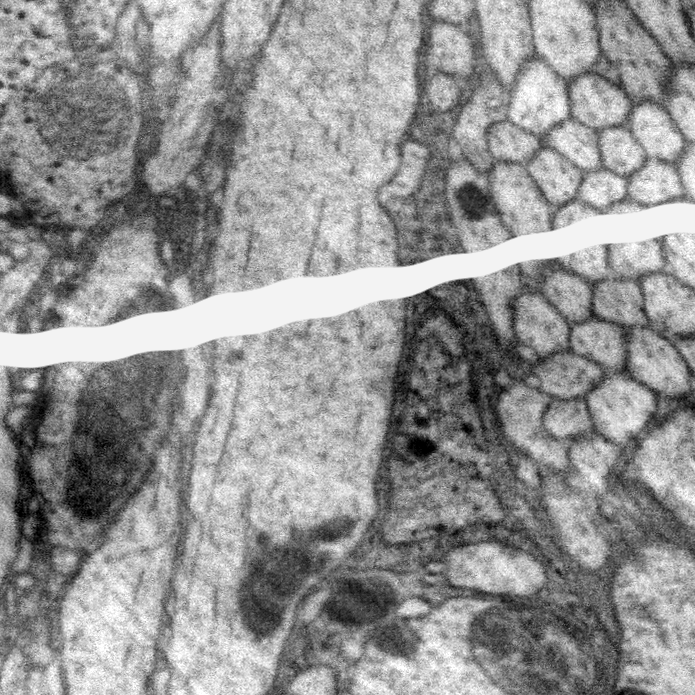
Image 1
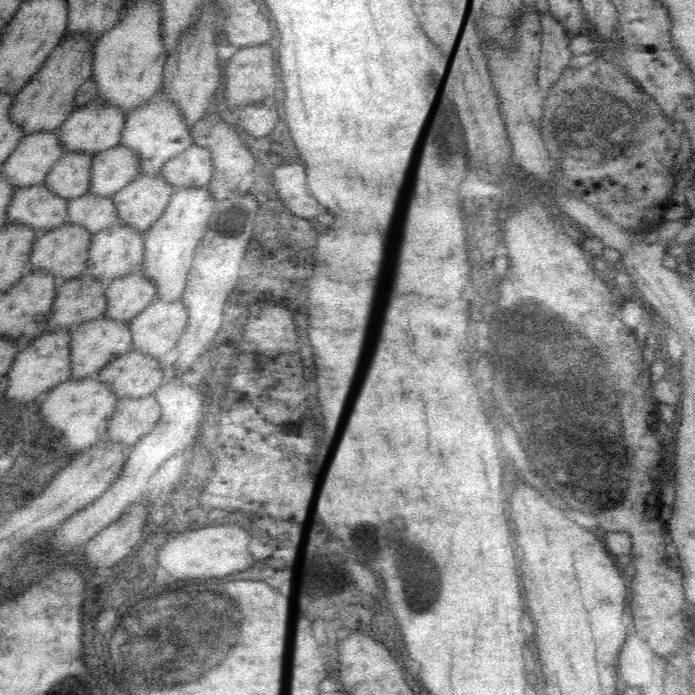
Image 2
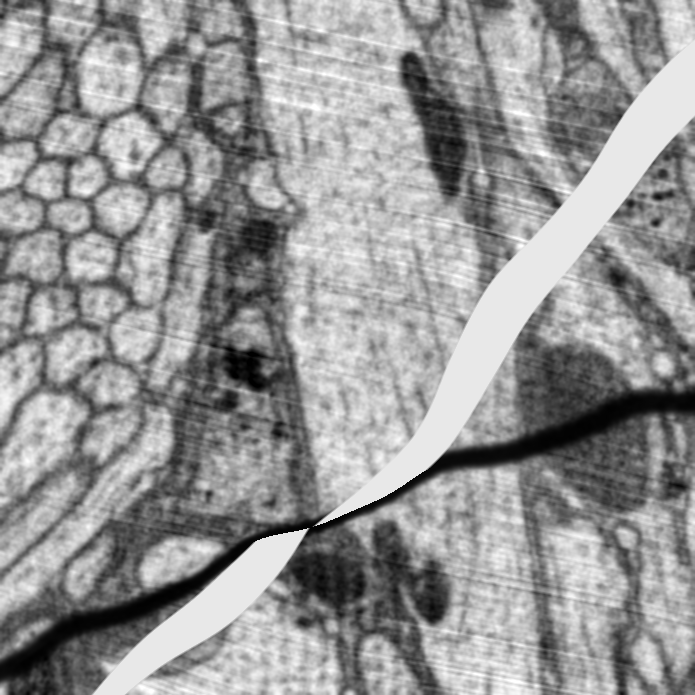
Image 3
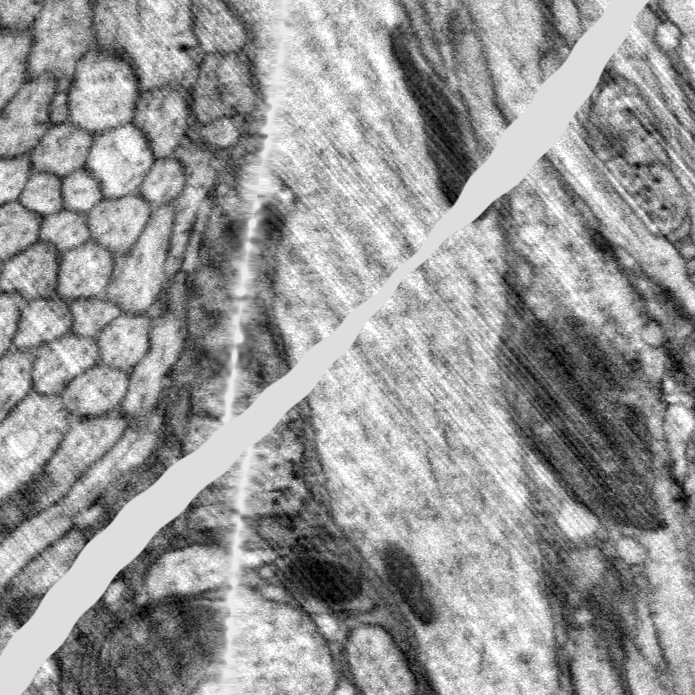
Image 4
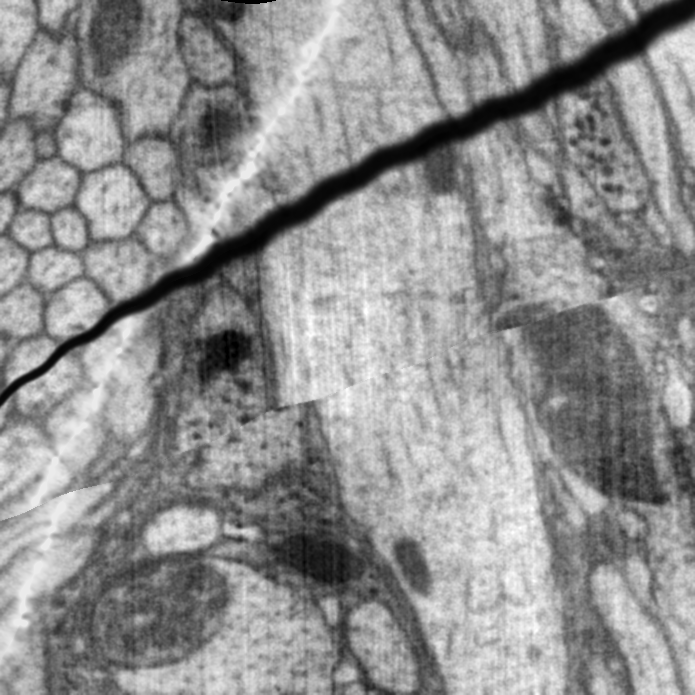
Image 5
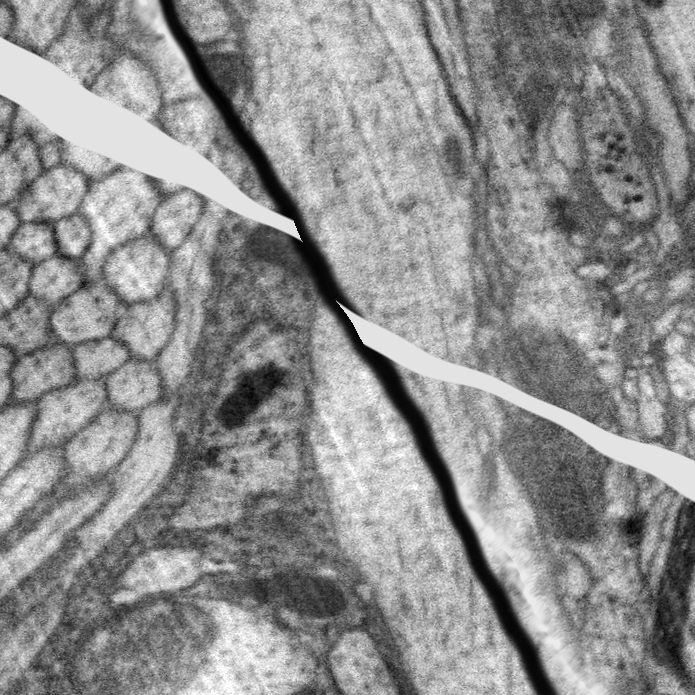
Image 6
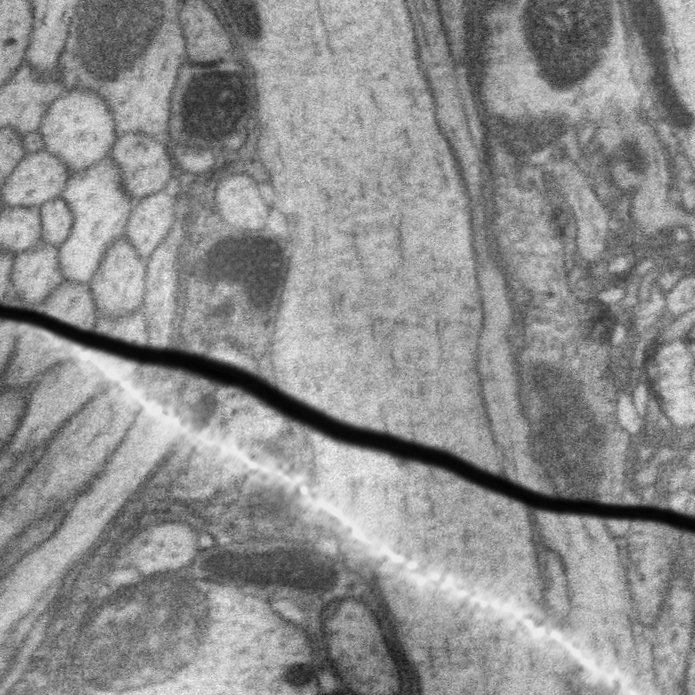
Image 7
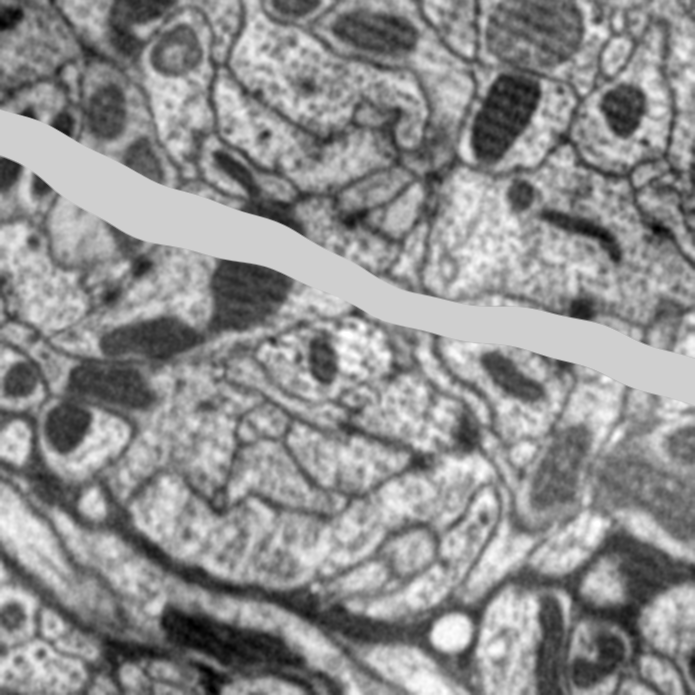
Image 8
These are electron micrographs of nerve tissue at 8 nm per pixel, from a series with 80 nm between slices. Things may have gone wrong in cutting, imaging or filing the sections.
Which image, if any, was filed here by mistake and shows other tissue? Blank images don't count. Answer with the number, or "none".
8

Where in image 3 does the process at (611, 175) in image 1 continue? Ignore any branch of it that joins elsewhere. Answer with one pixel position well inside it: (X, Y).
(73, 218)

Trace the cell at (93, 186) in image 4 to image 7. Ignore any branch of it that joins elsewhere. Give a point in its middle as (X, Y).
(56, 219)

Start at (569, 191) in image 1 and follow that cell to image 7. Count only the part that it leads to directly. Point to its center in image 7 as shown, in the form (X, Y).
(120, 287)

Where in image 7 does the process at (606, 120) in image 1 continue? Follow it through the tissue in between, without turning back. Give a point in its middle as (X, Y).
(38, 178)

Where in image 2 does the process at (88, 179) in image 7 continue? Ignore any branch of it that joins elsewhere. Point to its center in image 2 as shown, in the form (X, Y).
(157, 132)

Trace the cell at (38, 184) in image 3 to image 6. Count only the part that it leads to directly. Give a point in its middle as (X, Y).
(33, 244)

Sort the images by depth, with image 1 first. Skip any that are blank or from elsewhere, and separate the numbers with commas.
1, 2, 3, 4, 5, 6, 7

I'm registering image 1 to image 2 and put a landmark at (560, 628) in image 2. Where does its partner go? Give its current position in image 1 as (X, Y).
(128, 653)

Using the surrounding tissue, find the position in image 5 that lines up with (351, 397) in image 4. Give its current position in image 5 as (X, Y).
(323, 383)

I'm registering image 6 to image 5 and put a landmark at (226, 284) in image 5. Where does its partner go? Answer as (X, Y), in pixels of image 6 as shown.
(275, 313)

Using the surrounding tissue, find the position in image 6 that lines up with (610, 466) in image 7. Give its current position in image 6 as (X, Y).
(602, 462)

